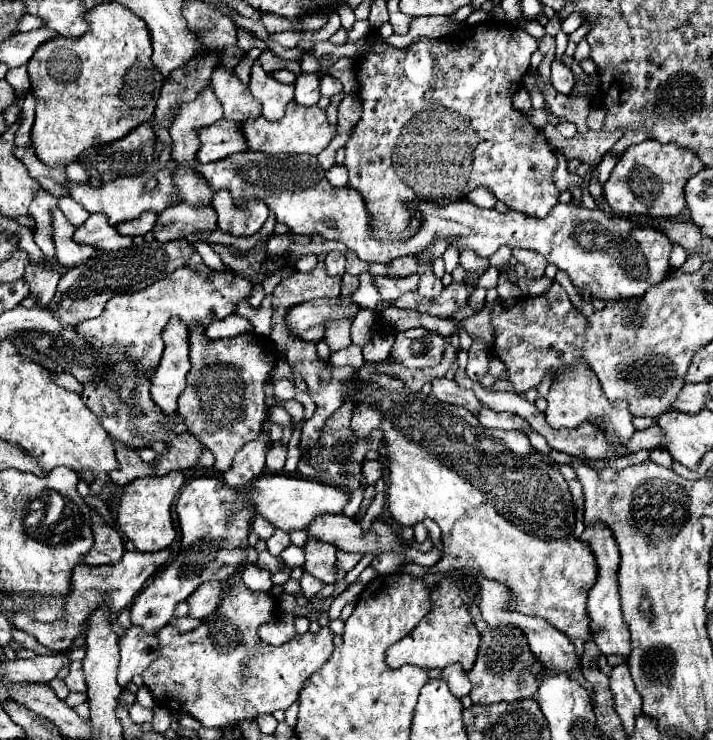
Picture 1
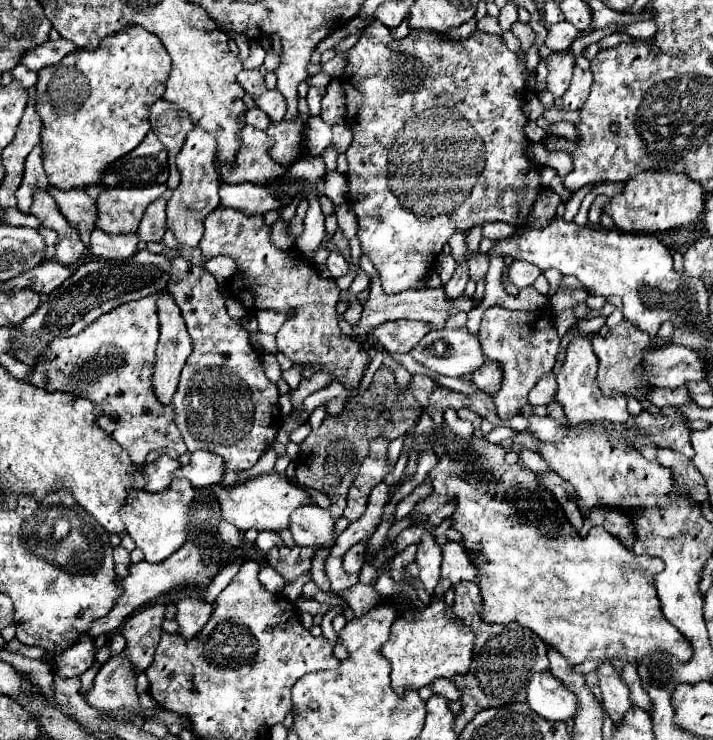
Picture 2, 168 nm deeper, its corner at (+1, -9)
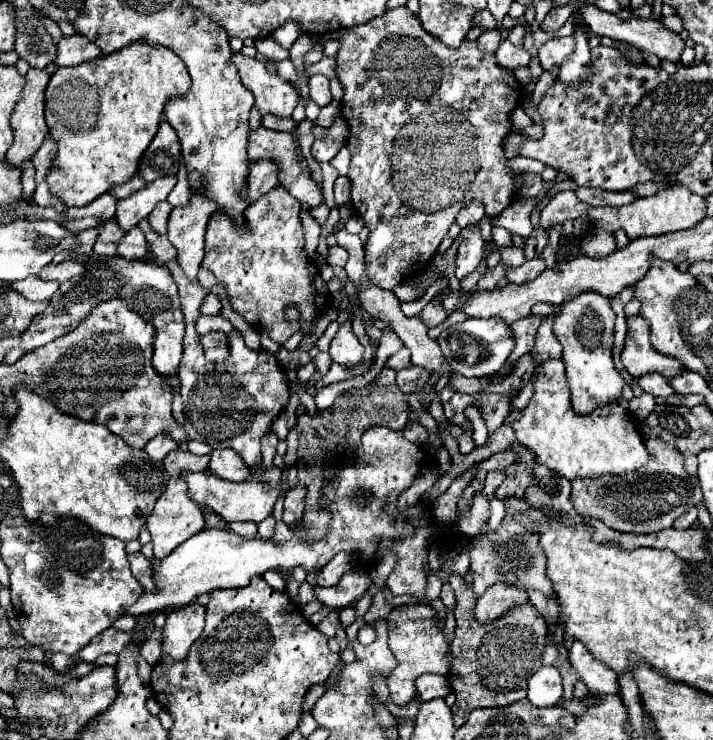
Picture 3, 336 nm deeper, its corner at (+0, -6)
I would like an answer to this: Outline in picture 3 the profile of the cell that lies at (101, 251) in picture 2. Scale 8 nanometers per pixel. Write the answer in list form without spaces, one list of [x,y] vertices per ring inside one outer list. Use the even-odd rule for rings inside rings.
[[[134,226],[130,232],[124,234],[122,242],[118,244],[118,256],[126,258],[126,260],[144,260],[150,256],[146,238],[138,226]]]

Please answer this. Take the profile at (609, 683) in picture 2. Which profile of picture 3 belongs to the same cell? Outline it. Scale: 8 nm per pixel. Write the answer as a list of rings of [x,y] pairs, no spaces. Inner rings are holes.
[[[574,640],[568,648],[568,660],[572,668],[578,672],[580,680],[586,684],[590,694],[618,694],[618,674],[598,662],[582,642]]]

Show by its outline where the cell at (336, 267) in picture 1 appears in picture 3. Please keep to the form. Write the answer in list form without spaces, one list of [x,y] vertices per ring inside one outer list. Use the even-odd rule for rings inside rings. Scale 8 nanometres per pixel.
[[[334,246],[328,250],[328,264],[332,266],[344,266],[348,260],[348,252],[342,246]]]

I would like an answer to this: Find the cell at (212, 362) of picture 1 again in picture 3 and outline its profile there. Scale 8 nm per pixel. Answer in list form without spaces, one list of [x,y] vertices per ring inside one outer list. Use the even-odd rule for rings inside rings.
[[[170,260],[168,270],[178,284],[178,294],[182,300],[182,312],[186,318],[186,336],[183,339],[183,359],[178,368],[178,376],[182,382],[180,394],[184,400],[184,430],[188,438],[200,440],[210,444],[212,448],[234,448],[244,462],[254,468],[254,474],[270,484],[278,486],[282,478],[280,468],[260,470],[262,466],[262,452],[260,452],[260,438],[266,430],[270,430],[274,418],[284,410],[290,398],[288,380],[284,368],[280,370],[280,362],[270,352],[256,352],[250,350],[244,340],[236,334],[228,334],[230,338],[230,356],[222,362],[210,362],[205,357],[200,336],[194,328],[196,320],[200,318],[200,304],[208,294],[198,282],[190,282],[176,260]]]

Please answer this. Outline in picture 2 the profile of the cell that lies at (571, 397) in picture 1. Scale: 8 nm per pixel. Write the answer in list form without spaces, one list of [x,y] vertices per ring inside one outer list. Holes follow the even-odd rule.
[[[577,335],[567,347],[565,363],[557,375],[557,393],[555,393],[555,401],[563,407],[563,413],[571,427],[585,423],[585,421],[625,423],[630,416],[627,411],[627,399],[623,395],[605,397],[595,381],[595,375],[597,375],[597,357],[593,353],[589,335]]]

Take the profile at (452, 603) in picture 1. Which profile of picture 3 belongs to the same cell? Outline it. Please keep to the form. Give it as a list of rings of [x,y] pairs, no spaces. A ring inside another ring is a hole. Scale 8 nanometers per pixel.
[[[410,604],[394,608],[386,616],[388,624],[388,646],[398,660],[398,666],[386,676],[386,686],[390,690],[390,702],[408,704],[416,696],[416,678],[422,674],[448,674],[452,664],[450,648],[444,642],[442,622],[438,622],[436,612],[428,604]]]

